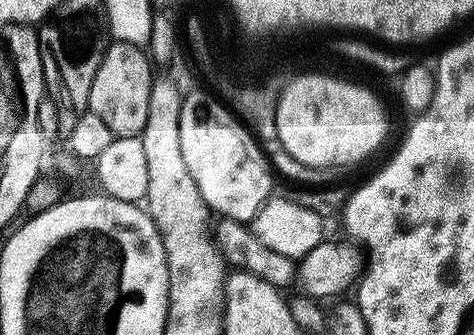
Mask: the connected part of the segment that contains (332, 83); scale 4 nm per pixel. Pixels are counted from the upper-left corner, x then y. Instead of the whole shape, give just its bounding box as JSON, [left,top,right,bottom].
[274,74,388,166]

